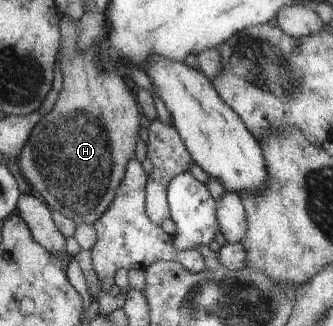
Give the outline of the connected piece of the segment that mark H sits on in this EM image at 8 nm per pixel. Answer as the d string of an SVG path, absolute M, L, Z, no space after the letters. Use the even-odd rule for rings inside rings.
M60 16L60 70L62 70L63 85L58 100L51 112L42 115L38 124L32 128L30 136L16 156L16 166L26 178L29 187L34 188L42 200L52 210L57 210L73 220L77 226L89 224L95 226L100 217L107 212L115 201L120 180L124 178L126 162L132 160L138 138L140 124L140 109L128 86L124 84L124 75L116 70L98 68L100 48L90 45L80 52L78 48L79 22L70 16Z

